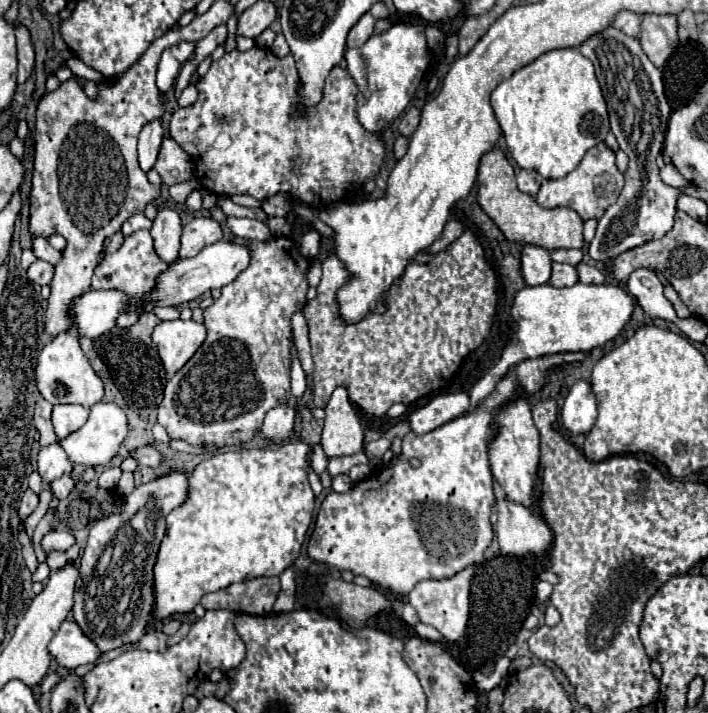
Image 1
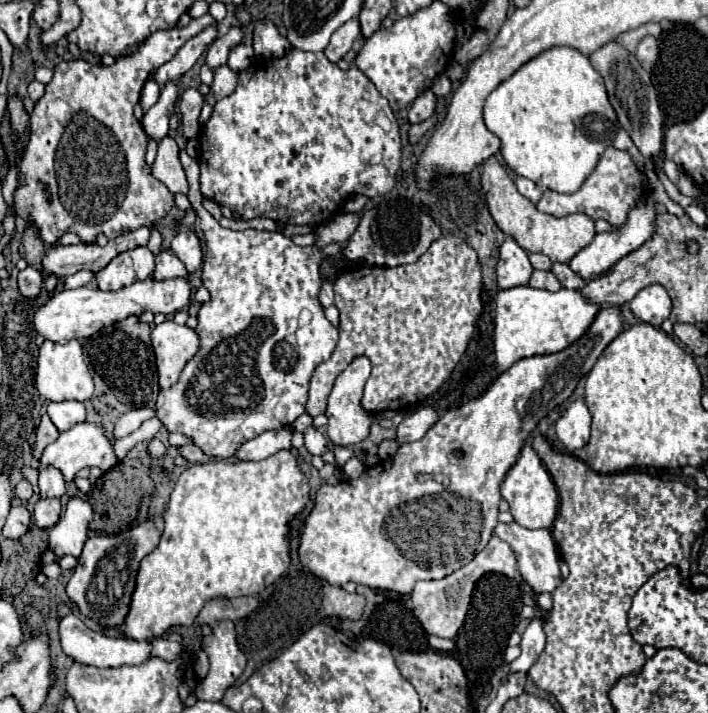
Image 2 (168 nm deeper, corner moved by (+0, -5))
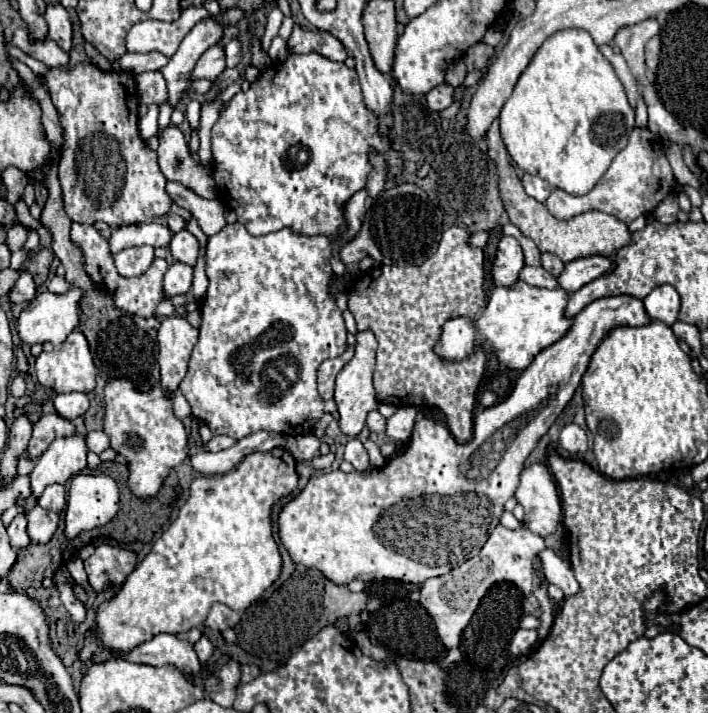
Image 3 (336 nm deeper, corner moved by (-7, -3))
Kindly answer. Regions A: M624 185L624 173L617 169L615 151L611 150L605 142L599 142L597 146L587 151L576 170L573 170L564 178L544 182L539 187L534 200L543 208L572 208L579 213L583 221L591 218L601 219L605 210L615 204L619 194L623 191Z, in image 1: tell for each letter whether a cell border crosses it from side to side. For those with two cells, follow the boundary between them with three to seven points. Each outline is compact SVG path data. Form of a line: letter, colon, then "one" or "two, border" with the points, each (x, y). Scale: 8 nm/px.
A: one

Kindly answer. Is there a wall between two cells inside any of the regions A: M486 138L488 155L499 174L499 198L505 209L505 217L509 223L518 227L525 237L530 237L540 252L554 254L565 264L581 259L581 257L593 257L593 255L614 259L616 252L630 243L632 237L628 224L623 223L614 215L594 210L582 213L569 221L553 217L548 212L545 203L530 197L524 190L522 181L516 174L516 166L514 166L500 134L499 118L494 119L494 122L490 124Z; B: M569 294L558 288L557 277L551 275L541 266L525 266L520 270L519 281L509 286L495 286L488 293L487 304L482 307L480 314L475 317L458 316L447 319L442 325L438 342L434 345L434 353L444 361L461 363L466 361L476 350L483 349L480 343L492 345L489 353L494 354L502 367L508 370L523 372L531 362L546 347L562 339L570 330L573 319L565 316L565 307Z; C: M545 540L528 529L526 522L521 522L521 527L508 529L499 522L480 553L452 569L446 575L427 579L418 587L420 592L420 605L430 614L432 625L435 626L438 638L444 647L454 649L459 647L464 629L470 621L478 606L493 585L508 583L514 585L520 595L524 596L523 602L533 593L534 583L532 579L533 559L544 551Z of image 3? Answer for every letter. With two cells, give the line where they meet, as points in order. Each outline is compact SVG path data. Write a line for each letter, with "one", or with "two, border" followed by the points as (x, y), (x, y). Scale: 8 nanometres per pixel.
A: one
B: two, border (519, 280), (524, 280), (533, 286), (557, 288)
C: one

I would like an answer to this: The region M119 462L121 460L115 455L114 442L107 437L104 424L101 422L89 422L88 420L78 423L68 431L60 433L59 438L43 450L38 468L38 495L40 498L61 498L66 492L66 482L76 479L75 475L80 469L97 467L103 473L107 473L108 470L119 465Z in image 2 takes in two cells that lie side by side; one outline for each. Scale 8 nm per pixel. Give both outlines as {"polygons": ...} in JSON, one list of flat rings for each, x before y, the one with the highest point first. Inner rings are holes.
{"polygons":[[[86,420,60,433,59,438,43,450,39,468,44,468,46,465,56,467,63,473,64,481,71,482,76,479,75,475,80,469,97,467,103,473,107,473,108,470,119,465,119,462,121,460,115,455,114,442,107,437,104,424]],[[46,465,44,468,38,468,38,478,39,478,39,497,58,497,61,498,62,495,66,492,65,484,63,478,63,473,60,472,60,469,56,469,51,465]]]}

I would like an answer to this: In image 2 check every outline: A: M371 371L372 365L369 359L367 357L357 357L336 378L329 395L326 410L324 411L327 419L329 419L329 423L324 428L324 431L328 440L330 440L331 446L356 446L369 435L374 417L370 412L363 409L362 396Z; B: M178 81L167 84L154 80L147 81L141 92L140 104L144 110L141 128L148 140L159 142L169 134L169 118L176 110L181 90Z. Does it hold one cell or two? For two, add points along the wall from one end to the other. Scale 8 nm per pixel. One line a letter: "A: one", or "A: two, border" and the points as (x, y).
A: one
B: two, border (164, 84), (158, 99), (144, 112)

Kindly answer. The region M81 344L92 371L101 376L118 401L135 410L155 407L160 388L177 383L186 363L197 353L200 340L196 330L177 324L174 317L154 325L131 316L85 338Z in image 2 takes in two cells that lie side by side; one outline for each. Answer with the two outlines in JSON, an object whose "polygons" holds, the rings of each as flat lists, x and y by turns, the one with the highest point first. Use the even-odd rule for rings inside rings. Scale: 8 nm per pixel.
{"polygons":[[[131,316,81,341,92,371,101,376,118,401,130,410,154,408,159,396,160,385,150,338,152,328,154,324,142,323,138,317]],[[167,317,163,323,154,325,150,338,160,388,172,387,177,383,186,363,197,353,199,334,186,324,177,324,174,317]]]}

